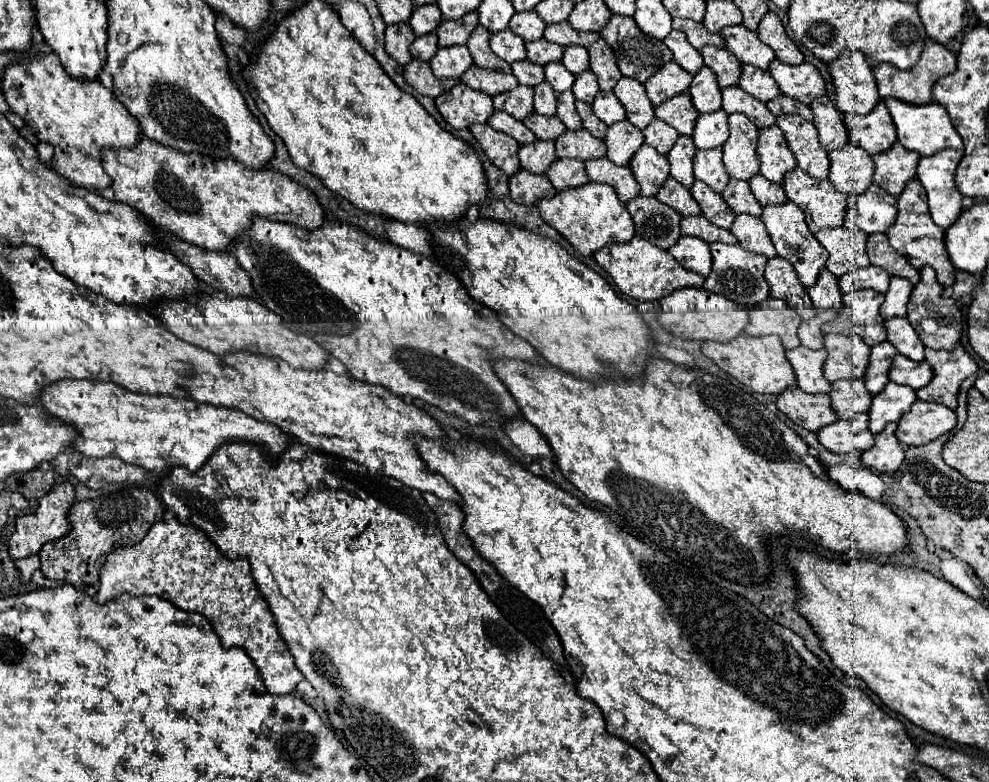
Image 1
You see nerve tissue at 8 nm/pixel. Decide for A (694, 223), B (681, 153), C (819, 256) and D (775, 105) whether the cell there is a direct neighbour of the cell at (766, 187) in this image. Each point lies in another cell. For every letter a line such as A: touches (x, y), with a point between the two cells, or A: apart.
A: apart
B: apart
C: touches (775, 204)
D: apart

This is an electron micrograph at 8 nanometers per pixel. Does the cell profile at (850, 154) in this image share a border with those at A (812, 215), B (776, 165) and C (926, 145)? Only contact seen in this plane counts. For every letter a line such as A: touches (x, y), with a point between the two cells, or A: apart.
A: touches (836, 188)
B: apart
C: apart

